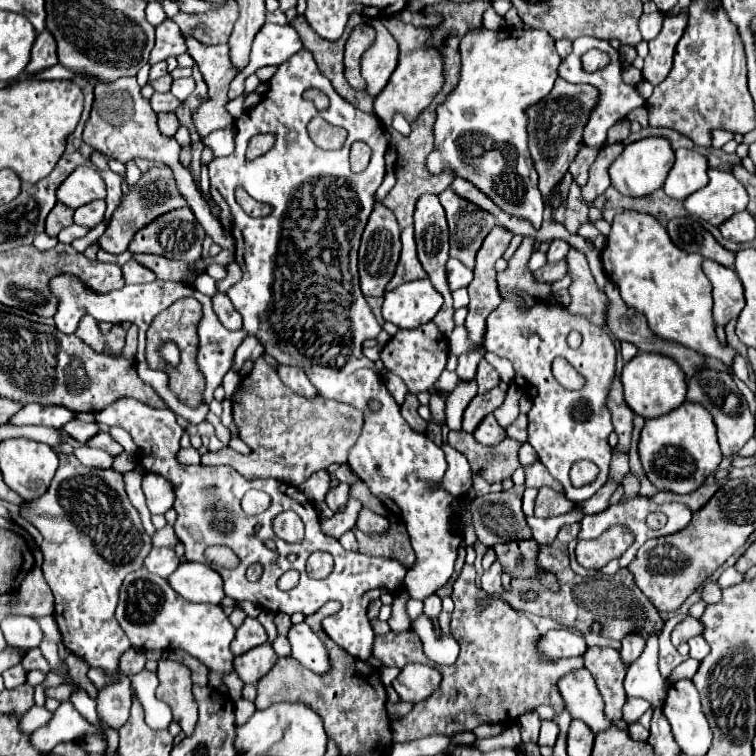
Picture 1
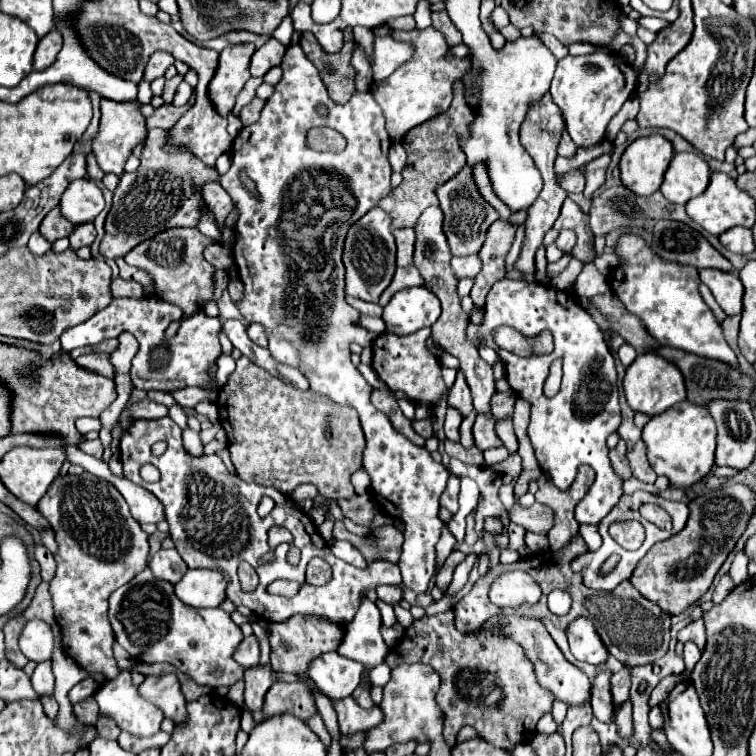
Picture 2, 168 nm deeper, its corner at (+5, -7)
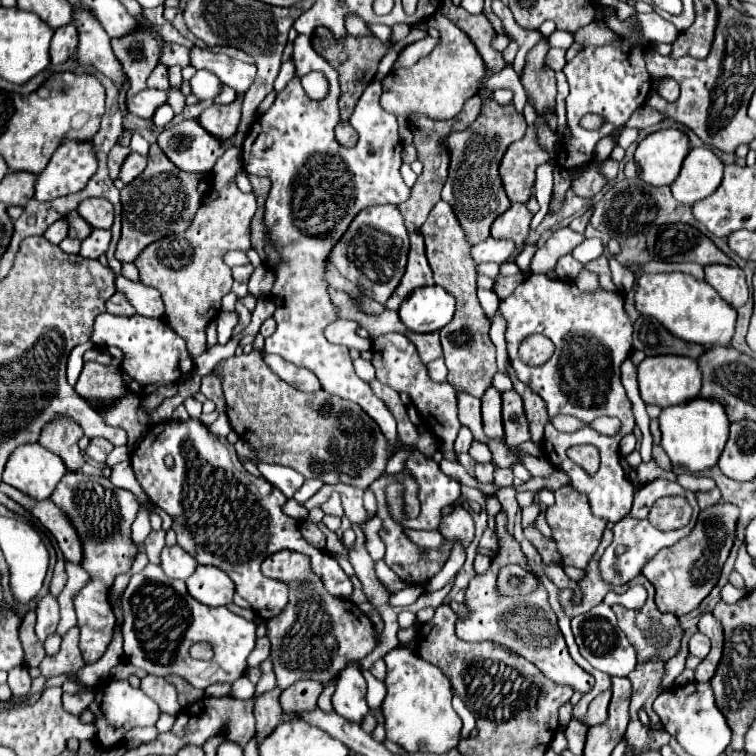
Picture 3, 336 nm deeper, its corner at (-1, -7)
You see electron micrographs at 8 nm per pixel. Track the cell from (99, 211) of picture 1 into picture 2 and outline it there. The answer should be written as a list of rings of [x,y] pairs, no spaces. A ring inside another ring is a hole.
[[[80,224],[80,226],[76,226],[76,230],[70,236],[70,244],[74,250],[78,250],[82,246],[90,246],[94,242],[94,238],[96,238],[94,224]]]

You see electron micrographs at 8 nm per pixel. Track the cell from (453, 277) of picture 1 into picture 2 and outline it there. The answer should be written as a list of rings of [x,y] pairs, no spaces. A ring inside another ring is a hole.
[[[468,254],[468,256],[454,256],[452,258],[452,268],[458,278],[464,276],[476,276],[482,270],[482,260],[478,254]]]

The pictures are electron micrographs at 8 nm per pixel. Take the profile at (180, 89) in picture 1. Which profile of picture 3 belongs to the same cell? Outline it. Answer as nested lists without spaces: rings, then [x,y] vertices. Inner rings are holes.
[[[198,70],[192,76],[190,86],[192,86],[192,94],[198,100],[212,100],[220,92],[220,80],[214,74],[210,74],[208,70]]]

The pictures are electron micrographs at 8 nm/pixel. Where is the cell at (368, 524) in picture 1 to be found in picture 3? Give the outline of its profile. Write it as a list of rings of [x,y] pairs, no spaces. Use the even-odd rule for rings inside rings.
[[[336,484],[334,488],[342,498],[342,508],[344,508],[344,514],[350,518],[350,522],[366,522],[368,512],[362,504],[362,494],[364,492],[358,490],[358,488],[346,486],[346,484]]]

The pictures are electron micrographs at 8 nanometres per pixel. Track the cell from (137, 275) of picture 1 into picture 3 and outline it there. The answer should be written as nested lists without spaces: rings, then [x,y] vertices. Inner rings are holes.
[[[116,292],[108,302],[106,302],[106,310],[110,314],[120,314],[120,316],[132,316],[136,314],[136,308],[130,304],[130,300],[126,298],[124,292]]]

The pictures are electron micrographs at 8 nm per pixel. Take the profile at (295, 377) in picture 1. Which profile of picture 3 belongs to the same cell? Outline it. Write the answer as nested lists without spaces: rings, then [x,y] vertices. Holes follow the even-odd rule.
[[[262,352],[266,364],[288,384],[292,384],[294,388],[300,388],[302,392],[318,392],[320,390],[320,382],[318,378],[306,370],[306,368],[298,368],[290,362],[286,362],[284,358],[280,358],[278,354],[268,354],[268,352]]]

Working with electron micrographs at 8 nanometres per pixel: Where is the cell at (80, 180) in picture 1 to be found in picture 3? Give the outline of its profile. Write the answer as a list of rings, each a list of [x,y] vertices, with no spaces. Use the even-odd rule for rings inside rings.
[[[90,198],[90,200],[82,200],[82,204],[78,204],[76,212],[92,226],[92,228],[104,228],[104,226],[112,226],[114,220],[114,208],[106,198]]]

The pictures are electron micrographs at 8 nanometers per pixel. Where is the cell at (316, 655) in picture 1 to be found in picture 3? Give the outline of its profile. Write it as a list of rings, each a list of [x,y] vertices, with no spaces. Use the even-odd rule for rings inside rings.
[[[360,662],[348,664],[336,678],[336,690],[332,696],[334,710],[346,720],[360,722],[368,714],[366,704],[366,680],[362,676]]]

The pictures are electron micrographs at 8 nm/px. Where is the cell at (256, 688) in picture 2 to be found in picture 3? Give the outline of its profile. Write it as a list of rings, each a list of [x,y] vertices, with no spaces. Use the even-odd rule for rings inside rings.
[[[274,688],[270,692],[264,692],[254,698],[254,716],[256,716],[256,730],[258,730],[258,742],[268,736],[280,722],[282,722],[282,708],[278,704],[280,688]]]

